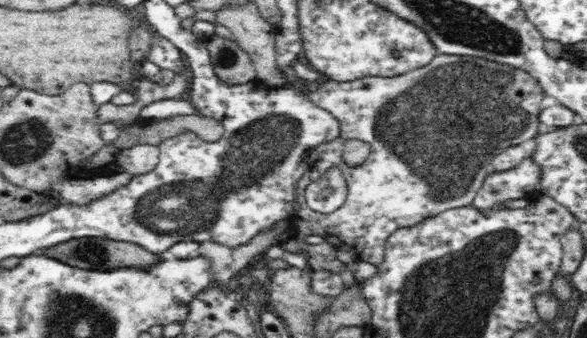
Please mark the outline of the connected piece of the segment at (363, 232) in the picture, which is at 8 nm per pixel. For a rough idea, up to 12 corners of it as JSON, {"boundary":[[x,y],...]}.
{"boundary":[[438,53],[395,77],[325,77],[339,139],[330,214],[297,239],[383,261],[387,238],[472,203],[535,138],[530,73]]}

